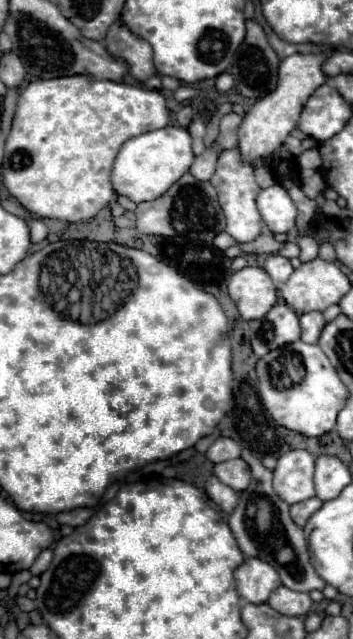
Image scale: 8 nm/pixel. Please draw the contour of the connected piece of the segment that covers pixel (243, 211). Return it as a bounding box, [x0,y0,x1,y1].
[210,151,264,243]

